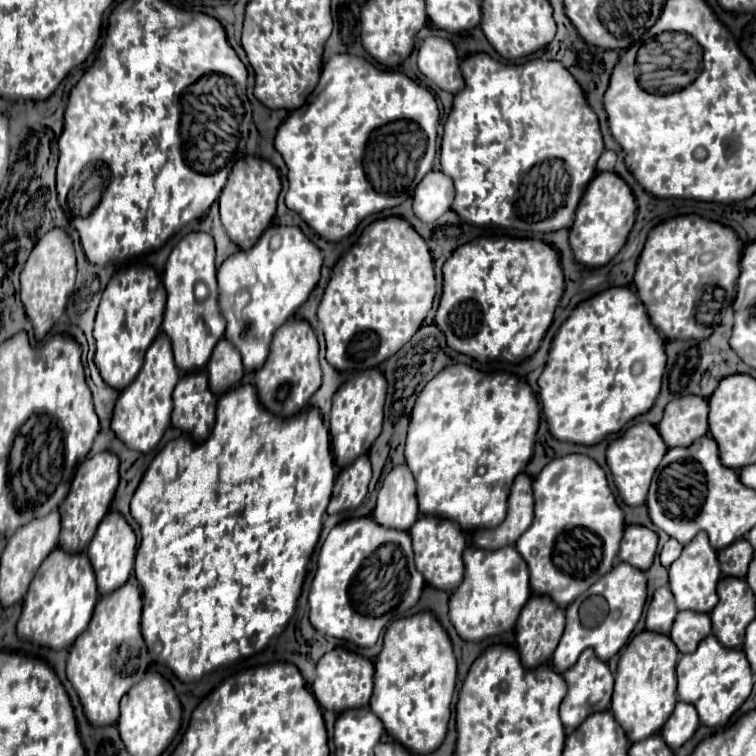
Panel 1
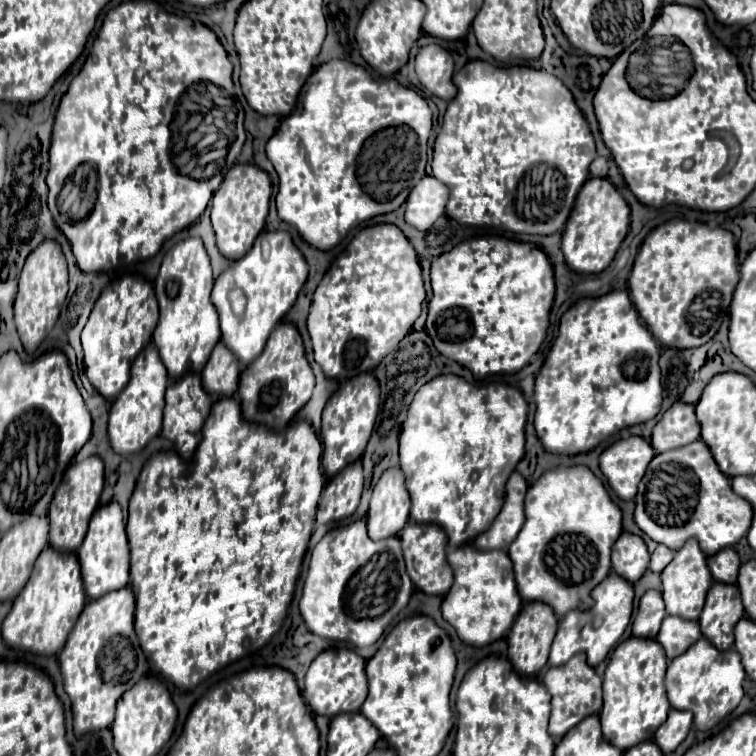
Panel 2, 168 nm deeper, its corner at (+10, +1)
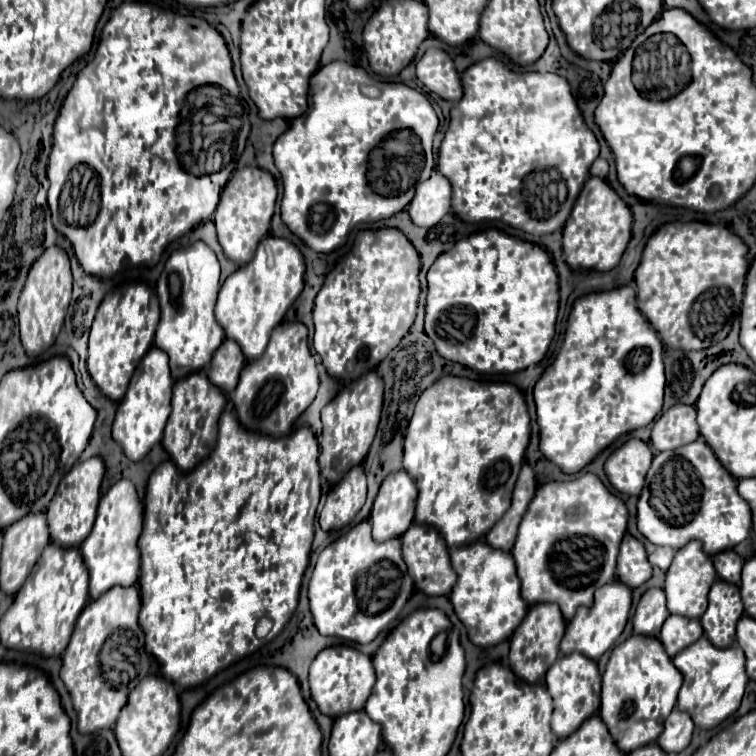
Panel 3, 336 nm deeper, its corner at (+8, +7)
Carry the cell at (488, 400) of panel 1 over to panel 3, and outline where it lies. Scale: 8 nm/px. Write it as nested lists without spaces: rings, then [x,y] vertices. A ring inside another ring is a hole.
[[[438,378],[420,394],[404,438],[404,470],[418,488],[414,522],[434,524],[448,546],[482,538],[510,508],[528,440],[530,416],[514,384]]]

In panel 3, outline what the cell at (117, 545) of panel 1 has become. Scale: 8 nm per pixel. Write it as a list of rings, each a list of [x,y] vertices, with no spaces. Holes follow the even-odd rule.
[[[120,480],[102,496],[94,528],[80,548],[84,564],[88,566],[90,572],[90,596],[94,600],[116,584],[132,586],[138,580],[140,532],[142,532],[142,504],[136,496],[136,488],[130,480]]]

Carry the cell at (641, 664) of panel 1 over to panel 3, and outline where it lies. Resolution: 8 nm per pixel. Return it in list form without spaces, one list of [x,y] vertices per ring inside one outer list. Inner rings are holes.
[[[632,634],[612,650],[602,676],[600,718],[608,726],[608,732],[614,736],[614,742],[622,752],[628,754],[642,744],[656,742],[666,716],[676,704],[680,686],[682,674],[674,668],[658,638]]]

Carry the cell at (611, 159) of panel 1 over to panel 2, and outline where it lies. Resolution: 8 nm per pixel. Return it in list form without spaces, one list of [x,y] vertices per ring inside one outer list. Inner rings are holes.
[[[596,156],[594,162],[590,164],[590,176],[592,178],[604,178],[608,174],[608,162],[602,156]]]

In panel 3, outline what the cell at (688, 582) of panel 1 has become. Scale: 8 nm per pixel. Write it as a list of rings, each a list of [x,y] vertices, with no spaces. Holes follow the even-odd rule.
[[[690,540],[686,546],[676,550],[672,566],[666,572],[666,586],[664,586],[670,614],[680,614],[686,618],[702,616],[706,612],[708,590],[714,580],[716,580],[716,572],[714,572],[712,560],[708,554],[704,554],[700,540]]]

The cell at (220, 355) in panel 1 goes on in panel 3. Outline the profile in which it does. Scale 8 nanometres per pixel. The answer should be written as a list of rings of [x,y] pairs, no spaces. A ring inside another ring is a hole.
[[[226,338],[212,356],[210,370],[208,370],[210,382],[218,386],[224,394],[230,394],[238,384],[242,366],[244,366],[244,354],[240,346],[234,340]]]

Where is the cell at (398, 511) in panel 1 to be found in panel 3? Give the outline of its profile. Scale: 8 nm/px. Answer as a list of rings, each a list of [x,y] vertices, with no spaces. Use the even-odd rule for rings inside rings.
[[[404,470],[392,472],[384,478],[368,518],[374,540],[384,542],[394,536],[400,538],[402,532],[406,532],[414,522],[416,496],[416,484]]]

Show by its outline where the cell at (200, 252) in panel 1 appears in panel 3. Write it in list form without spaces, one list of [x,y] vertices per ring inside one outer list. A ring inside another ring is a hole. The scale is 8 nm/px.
[[[194,242],[188,248],[174,250],[158,278],[156,292],[162,308],[162,318],[156,330],[154,344],[170,356],[172,378],[184,378],[194,370],[210,364],[214,348],[222,344],[224,330],[214,318],[214,304],[220,290],[220,264],[216,254],[204,244]]]

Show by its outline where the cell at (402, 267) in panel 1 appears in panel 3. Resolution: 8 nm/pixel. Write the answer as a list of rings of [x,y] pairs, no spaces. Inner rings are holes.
[[[398,228],[360,230],[348,260],[326,274],[314,306],[314,350],[338,380],[354,380],[374,370],[410,330],[420,298],[420,256]]]

